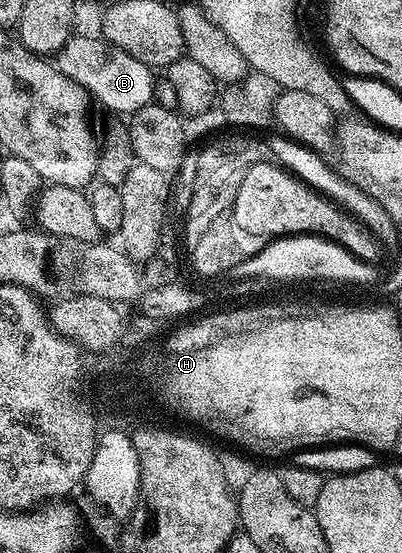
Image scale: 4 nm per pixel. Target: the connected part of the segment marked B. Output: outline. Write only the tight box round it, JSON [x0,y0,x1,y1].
[54,35,153,115]

